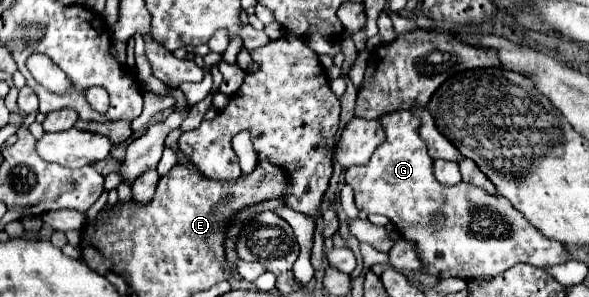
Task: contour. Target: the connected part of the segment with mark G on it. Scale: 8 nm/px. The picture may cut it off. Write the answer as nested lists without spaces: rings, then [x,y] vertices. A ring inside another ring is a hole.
[[[411,111],[385,113],[379,117],[379,123],[383,125],[387,139],[375,149],[367,165],[345,169],[345,181],[355,191],[355,205],[359,211],[389,217],[403,239],[415,245],[427,275],[433,275],[439,281],[451,277],[471,281],[503,273],[515,263],[555,267],[571,259],[565,245],[547,239],[523,213],[509,205],[505,197],[489,195],[485,189],[469,183],[451,187],[441,185],[433,175],[433,159],[427,153],[427,145],[417,133],[421,121],[417,121]],[[435,211],[447,215],[447,225],[441,231],[429,227],[429,217]]]

